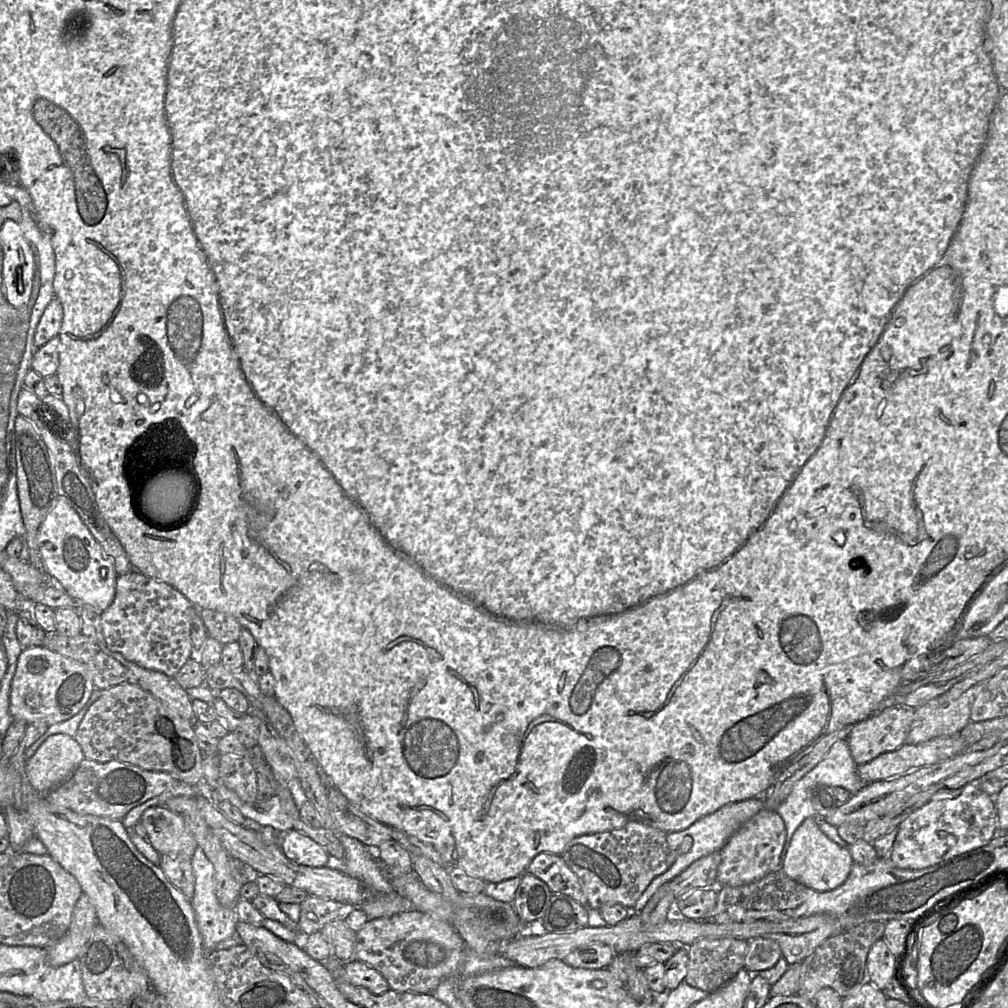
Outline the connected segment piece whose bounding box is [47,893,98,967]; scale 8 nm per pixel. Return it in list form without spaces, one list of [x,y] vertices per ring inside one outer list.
[[[82,893],[74,907],[67,933],[48,948],[49,964],[53,967],[60,967],[77,959],[92,936],[97,923],[95,908],[88,895]]]

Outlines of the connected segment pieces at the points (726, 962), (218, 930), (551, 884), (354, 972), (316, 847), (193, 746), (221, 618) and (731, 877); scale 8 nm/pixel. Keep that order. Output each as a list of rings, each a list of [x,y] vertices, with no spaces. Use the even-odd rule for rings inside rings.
[[[732,937],[705,938],[695,941],[687,946],[688,970],[685,981],[692,987],[705,990],[709,993],[719,989],[744,968],[748,945],[748,940]]]
[[[200,846],[191,859],[195,892],[191,899],[195,920],[207,952],[216,950],[218,944],[236,931],[238,923],[235,906],[223,907],[217,900],[214,865]]]
[[[541,852],[532,859],[526,872],[543,880],[552,893],[568,895],[581,905],[587,906],[587,897],[580,879],[560,855]]]
[[[350,960],[343,964],[343,977],[352,985],[367,988],[376,995],[390,989],[385,978],[368,964]]]
[[[291,829],[280,839],[285,856],[297,864],[324,867],[329,862],[328,852],[304,833]]]
[[[122,683],[119,685],[115,685],[113,687],[104,689],[101,691],[100,697],[91,705],[82,719],[78,730],[76,732],[75,737],[73,737],[77,743],[80,745],[84,758],[94,760],[100,763],[106,763],[109,761],[121,761],[126,763],[131,763],[137,765],[145,770],[151,771],[162,771],[169,773],[179,782],[186,783],[191,786],[201,785],[201,780],[203,777],[203,753],[198,747],[197,739],[195,737],[195,733],[193,730],[193,722],[188,721],[180,717],[178,714],[171,712],[166,706],[162,704],[162,702],[154,697],[148,691],[142,689],[141,687],[129,683]]]
[[[210,609],[199,610],[209,637],[222,645],[239,639],[242,626],[234,616]]]
[[[766,808],[760,810],[743,824],[721,848],[717,886],[747,885],[781,869],[781,852],[785,840],[786,827],[782,817],[774,810]]]

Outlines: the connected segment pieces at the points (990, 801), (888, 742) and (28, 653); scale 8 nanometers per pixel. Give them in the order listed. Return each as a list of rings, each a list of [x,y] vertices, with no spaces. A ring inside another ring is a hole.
[[[965,788],[955,798],[934,798],[897,827],[890,861],[898,868],[920,870],[988,844],[997,835],[995,799],[980,788]]]
[[[895,705],[853,725],[846,738],[857,766],[906,743],[915,708]]]
[[[45,646],[28,647],[18,658],[11,684],[9,713],[12,719],[23,720],[28,725],[44,722],[52,726],[76,715],[94,689],[91,673],[85,664]]]

